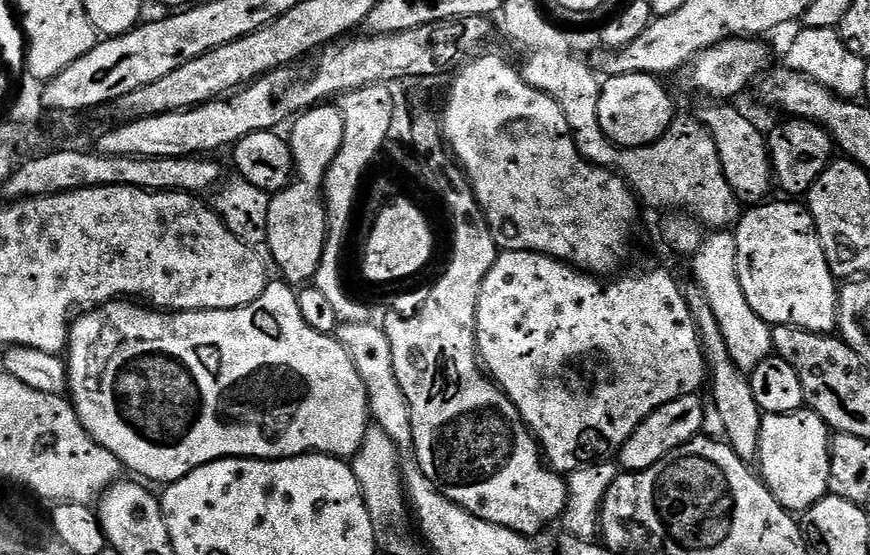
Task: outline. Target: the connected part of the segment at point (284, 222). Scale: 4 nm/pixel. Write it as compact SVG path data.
M325 102L301 112L295 117L291 128L292 136L287 137L287 142L292 148L294 179L271 197L270 218L266 218L266 226L268 249L272 251L271 263L280 267L279 275L287 283L304 286L316 275L319 263L322 262L323 246L328 243L324 179L338 150L342 150L344 119L339 107Z

